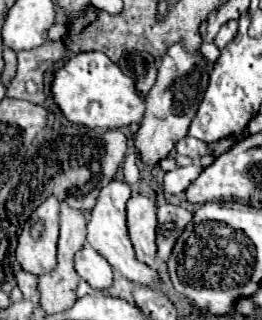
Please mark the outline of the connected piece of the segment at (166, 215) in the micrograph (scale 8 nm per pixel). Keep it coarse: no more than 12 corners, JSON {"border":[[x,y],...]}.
{"border":[[180,205],[158,207],[156,245],[166,261],[192,213]]}

